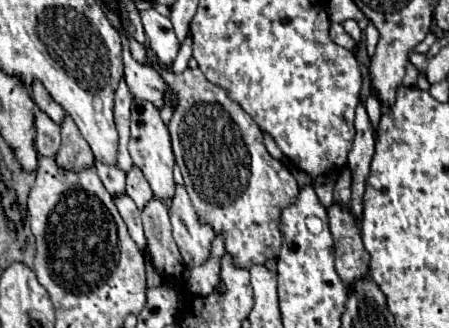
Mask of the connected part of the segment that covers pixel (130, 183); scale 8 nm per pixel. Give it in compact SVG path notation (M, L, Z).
M132 168L126 176L126 194L142 208L154 194L140 168Z

